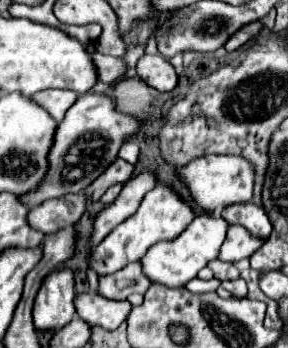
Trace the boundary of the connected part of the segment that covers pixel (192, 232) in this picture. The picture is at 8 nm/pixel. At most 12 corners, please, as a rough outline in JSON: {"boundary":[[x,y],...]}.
{"boundary":[[200,214],[140,260],[152,282],[184,286],[214,258],[224,218]]}

